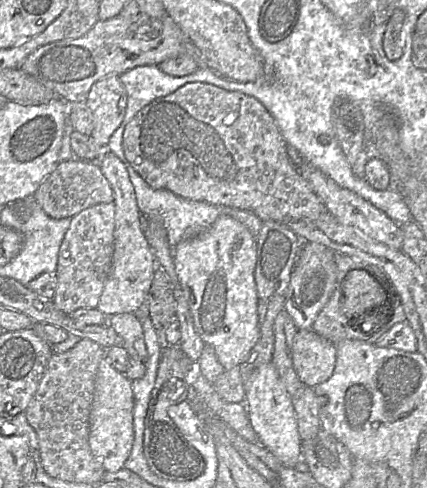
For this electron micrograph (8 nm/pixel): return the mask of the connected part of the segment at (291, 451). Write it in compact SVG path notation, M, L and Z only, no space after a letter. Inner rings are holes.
M271 362L258 367L249 378L245 388L245 404L259 443L270 451L283 467L295 468L302 460L302 455L293 402Z

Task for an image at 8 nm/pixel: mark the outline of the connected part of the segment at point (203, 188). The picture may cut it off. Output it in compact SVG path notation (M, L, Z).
M201 82L187 83L143 107L125 126L122 147L127 161L153 189L169 190L193 201L246 210L262 222L314 221L329 213L290 161L287 144L273 117L259 101L240 92Z

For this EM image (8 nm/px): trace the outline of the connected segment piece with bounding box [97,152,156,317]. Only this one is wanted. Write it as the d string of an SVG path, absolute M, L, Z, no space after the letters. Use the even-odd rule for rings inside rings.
M105 152L99 168L113 191L115 206L114 251L111 269L100 296L97 309L107 317L121 313L134 313L148 295L156 259L140 228L140 211L127 169L112 152Z

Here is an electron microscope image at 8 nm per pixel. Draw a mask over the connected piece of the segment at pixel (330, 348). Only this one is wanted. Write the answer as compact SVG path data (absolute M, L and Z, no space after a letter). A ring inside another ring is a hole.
M297 329L292 343L292 363L300 382L308 387L325 382L333 374L336 347L310 329Z

